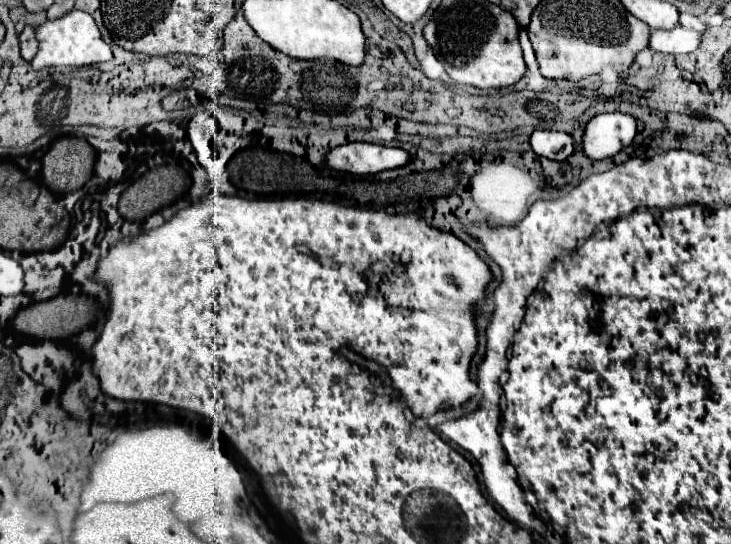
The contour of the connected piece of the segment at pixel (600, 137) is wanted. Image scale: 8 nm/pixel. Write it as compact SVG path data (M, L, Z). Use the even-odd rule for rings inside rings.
M606 112L594 116L584 132L584 154L602 160L618 154L636 136L636 118L624 112Z

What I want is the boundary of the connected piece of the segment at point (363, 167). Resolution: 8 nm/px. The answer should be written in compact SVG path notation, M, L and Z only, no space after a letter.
M352 142L334 148L326 156L330 170L350 174L378 174L384 170L396 170L412 162L410 152L402 148L390 148L368 142Z

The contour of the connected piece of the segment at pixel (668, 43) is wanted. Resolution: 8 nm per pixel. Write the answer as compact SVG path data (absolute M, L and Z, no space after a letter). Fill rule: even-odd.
M676 26L672 30L652 30L650 48L666 54L690 54L700 46L704 30Z

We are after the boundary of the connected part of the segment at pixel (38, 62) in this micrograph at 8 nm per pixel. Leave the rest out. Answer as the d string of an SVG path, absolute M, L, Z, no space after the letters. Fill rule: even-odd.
M72 10L56 20L46 20L40 26L34 26L36 38L38 38L38 54L32 58L32 66L36 70L46 66L90 66L98 62L106 62L112 58L110 46L102 40L98 26L94 24L94 18L88 12Z

